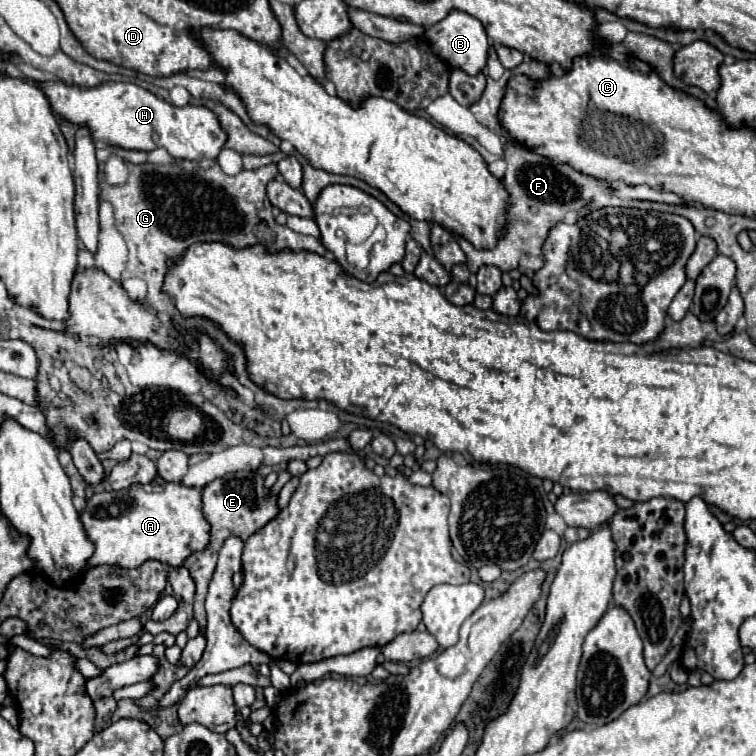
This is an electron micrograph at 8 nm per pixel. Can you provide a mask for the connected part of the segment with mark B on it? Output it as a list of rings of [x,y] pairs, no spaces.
[[[452,11],[446,19],[428,27],[424,37],[430,41],[432,51],[436,51],[436,55],[440,55],[440,59],[444,59],[452,69],[462,69],[468,75],[478,75],[486,67],[490,49],[488,35],[484,31],[484,25],[464,11]]]

